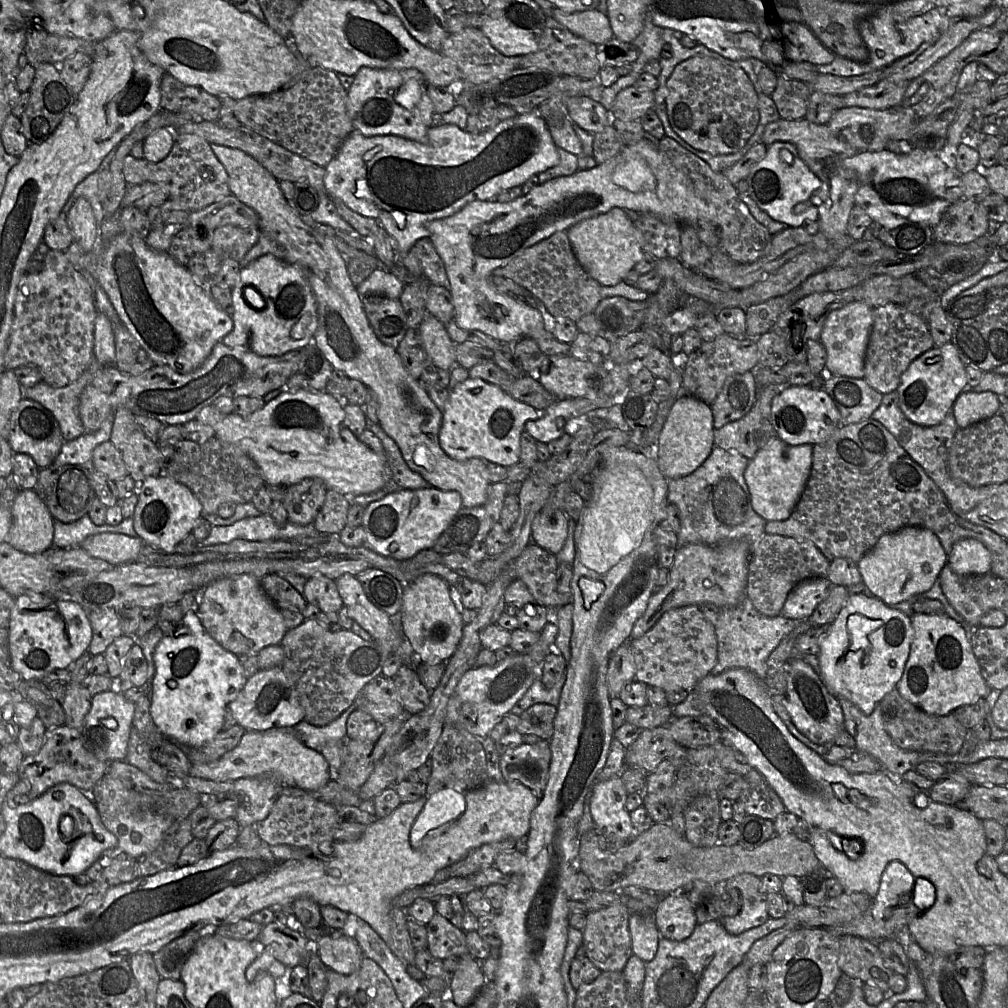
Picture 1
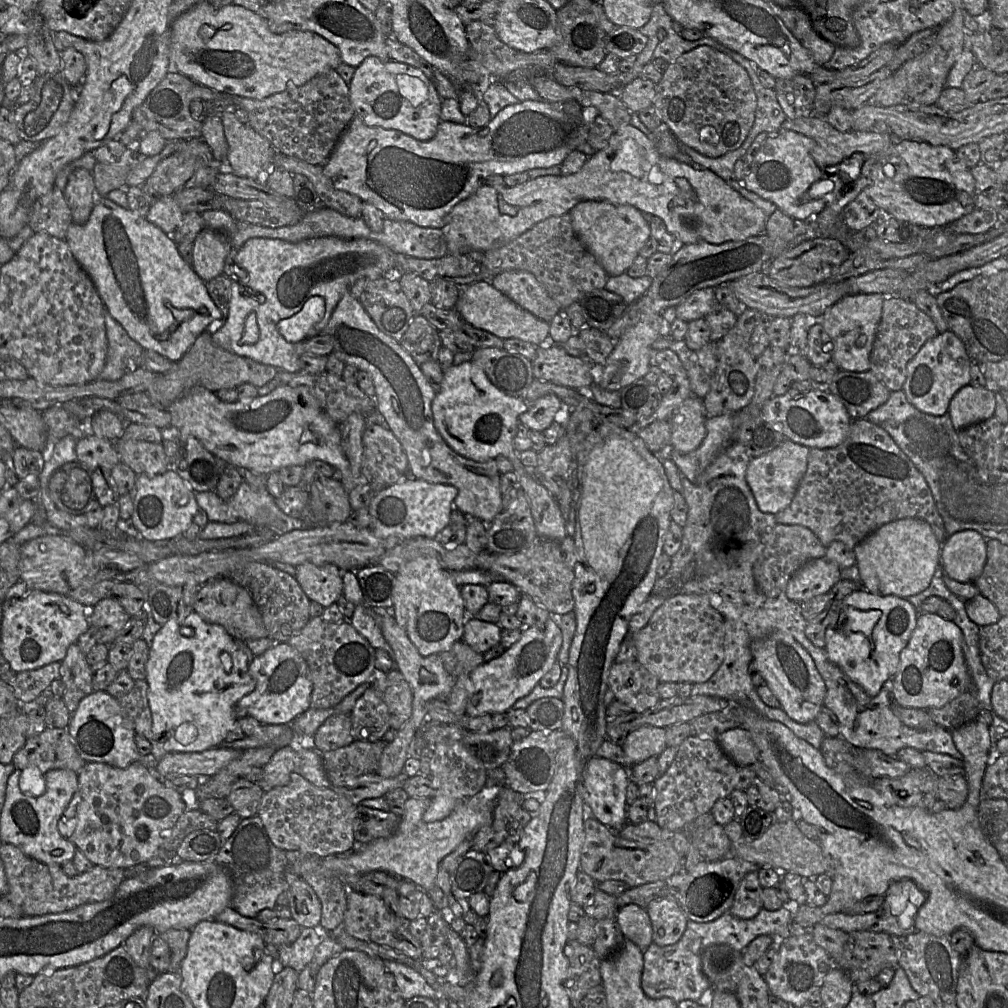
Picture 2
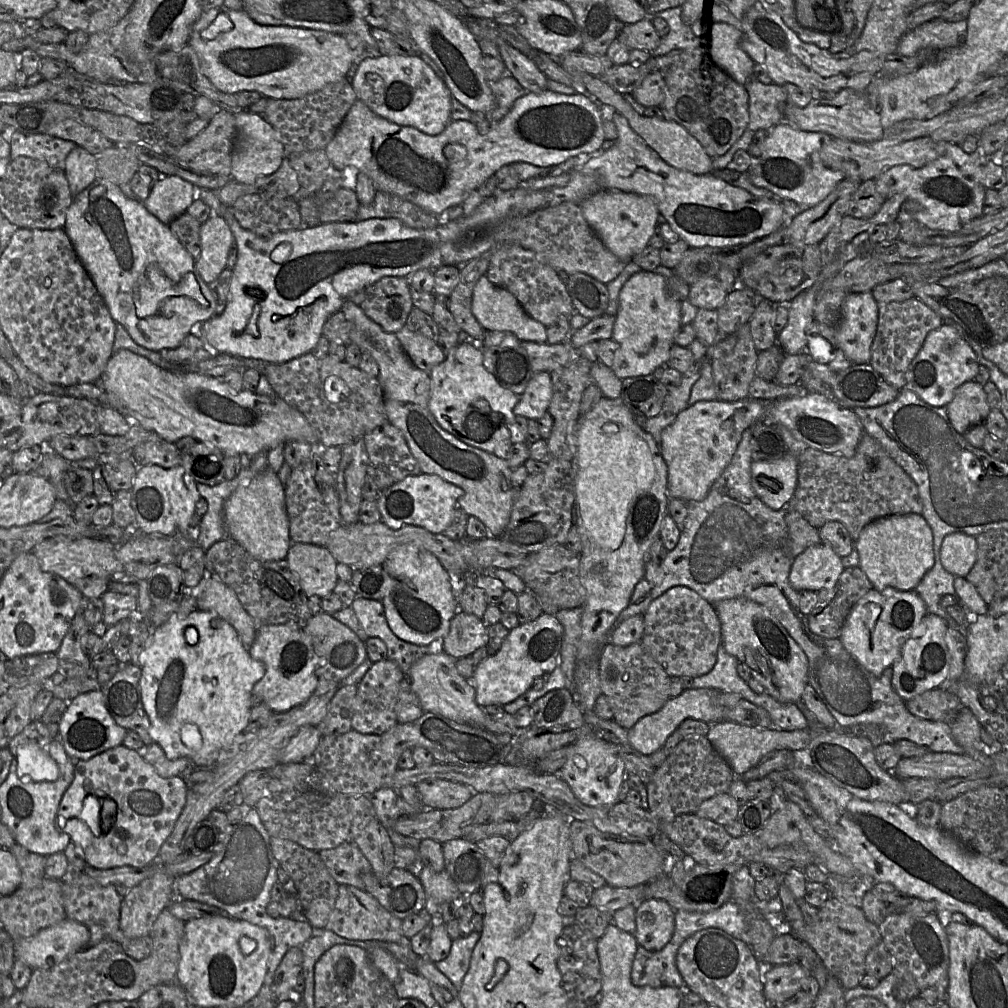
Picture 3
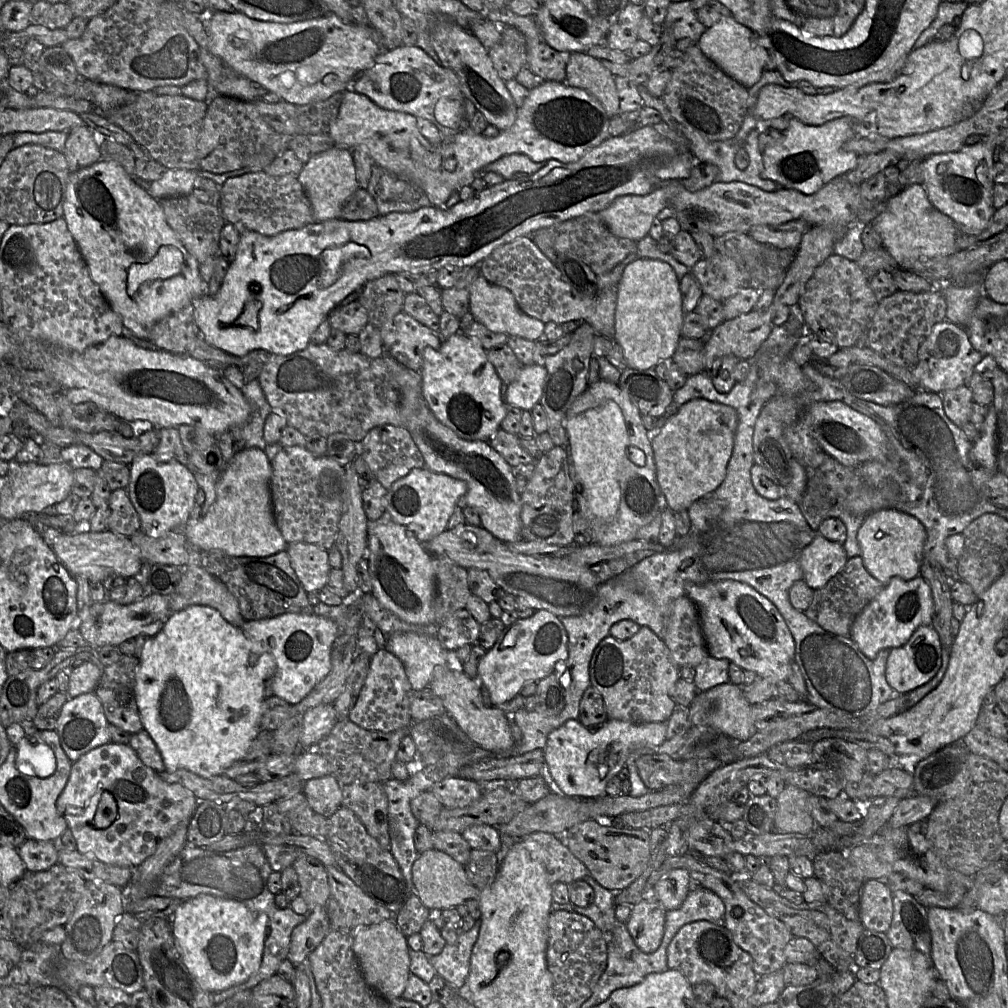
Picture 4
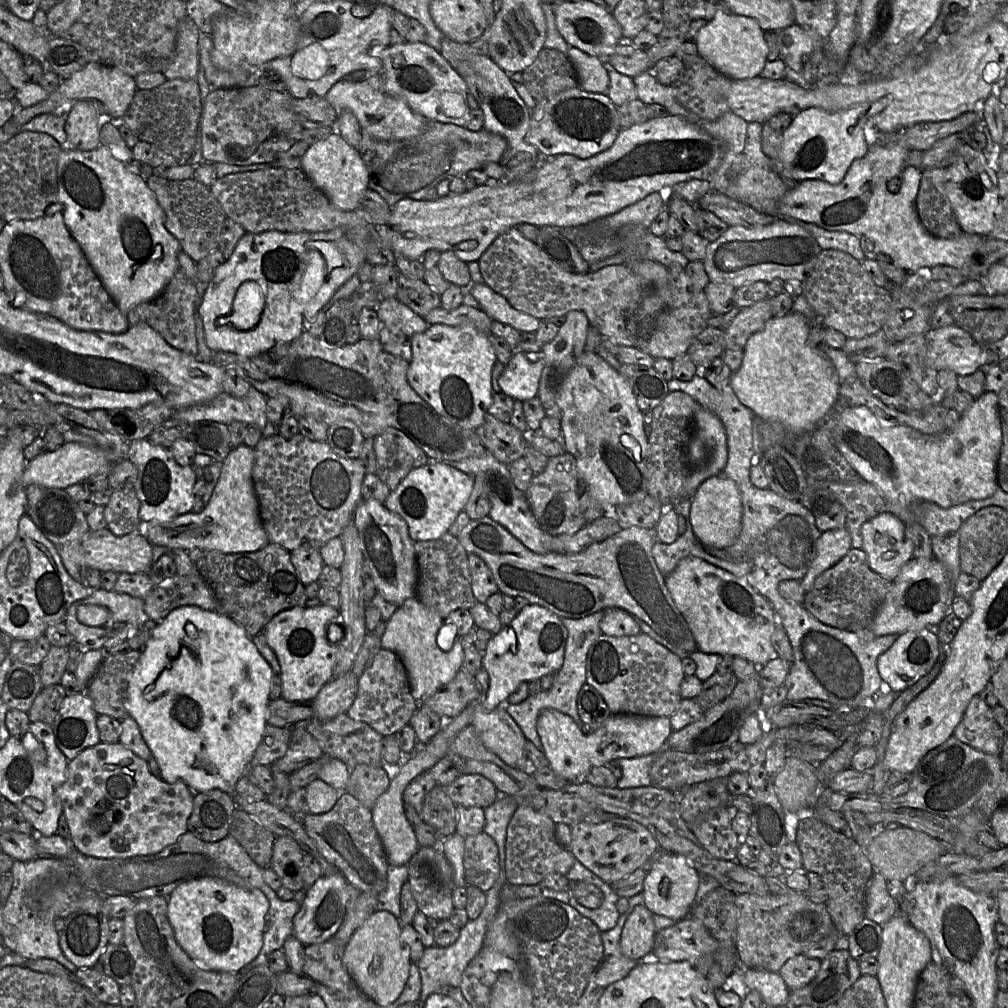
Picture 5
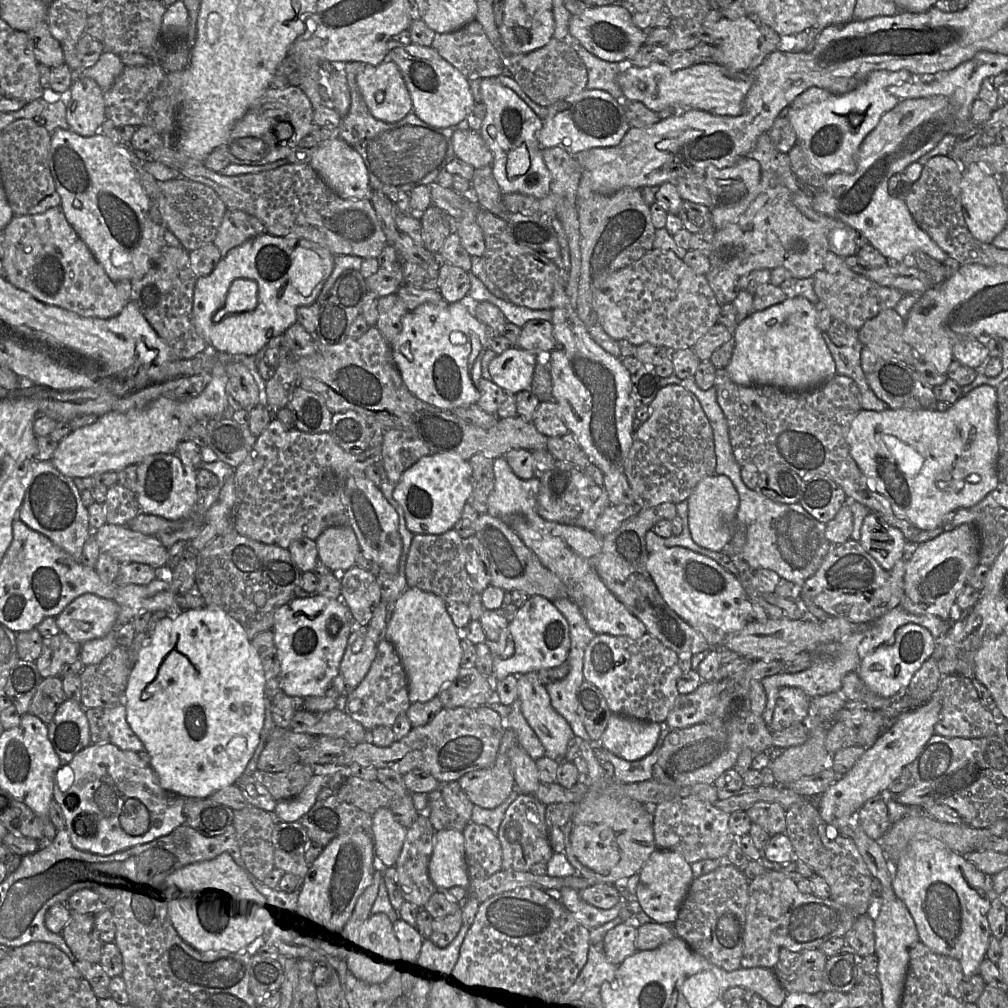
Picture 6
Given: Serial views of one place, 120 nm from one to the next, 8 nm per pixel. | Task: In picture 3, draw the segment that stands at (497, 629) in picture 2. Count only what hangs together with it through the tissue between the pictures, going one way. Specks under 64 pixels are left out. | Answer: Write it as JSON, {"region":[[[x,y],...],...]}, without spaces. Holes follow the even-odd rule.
{"region":[[[458,610],[448,634],[439,643],[440,649],[453,657],[471,657],[474,651],[488,645],[487,624],[483,619]]]}

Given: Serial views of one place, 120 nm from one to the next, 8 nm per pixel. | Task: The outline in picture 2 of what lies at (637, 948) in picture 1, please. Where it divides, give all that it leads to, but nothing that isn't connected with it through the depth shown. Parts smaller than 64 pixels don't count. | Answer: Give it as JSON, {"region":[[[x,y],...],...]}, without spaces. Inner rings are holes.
{"region":[[[628,904],[618,909],[616,922],[624,936],[643,952],[652,944],[652,925],[646,909]]]}

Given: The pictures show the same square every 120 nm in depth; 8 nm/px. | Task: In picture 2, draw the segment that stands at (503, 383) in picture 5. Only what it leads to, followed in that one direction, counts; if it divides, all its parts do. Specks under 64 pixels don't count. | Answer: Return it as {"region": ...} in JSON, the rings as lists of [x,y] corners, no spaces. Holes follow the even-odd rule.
{"region":[[[549,394],[538,398],[530,404],[529,409],[519,415],[519,422],[530,430],[543,432],[553,422],[563,402],[555,395]]]}

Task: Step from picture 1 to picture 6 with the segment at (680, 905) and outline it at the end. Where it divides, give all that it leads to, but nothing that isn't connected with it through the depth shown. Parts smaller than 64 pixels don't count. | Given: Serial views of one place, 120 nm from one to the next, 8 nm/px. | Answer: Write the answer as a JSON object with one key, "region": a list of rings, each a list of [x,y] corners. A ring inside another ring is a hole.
{"region":[[[633,917],[609,930],[604,938],[607,959],[619,965],[636,951],[638,920]]]}

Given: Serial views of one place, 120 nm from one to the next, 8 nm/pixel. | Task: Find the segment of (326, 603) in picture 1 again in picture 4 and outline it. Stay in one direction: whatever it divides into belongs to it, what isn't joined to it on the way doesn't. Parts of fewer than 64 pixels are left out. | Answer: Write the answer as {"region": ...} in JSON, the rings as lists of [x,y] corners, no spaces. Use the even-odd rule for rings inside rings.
{"region":[[[305,542],[288,544],[286,550],[291,566],[307,593],[318,592],[327,586],[332,568],[328,559],[329,550]]]}

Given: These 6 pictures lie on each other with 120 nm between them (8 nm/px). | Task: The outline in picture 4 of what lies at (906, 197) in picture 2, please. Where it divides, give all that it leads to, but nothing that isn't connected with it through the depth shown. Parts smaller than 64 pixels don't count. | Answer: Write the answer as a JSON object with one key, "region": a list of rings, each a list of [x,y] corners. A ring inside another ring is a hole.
{"region":[[[982,137],[982,143],[958,152],[932,155],[923,162],[923,187],[929,201],[950,217],[962,234],[977,235],[990,224],[993,206],[994,164],[999,160],[997,138]]]}

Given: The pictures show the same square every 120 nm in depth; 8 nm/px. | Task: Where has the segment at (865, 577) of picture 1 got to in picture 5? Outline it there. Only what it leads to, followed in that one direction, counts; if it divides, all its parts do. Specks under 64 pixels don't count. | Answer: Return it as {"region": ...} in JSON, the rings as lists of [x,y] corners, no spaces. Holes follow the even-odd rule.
{"region":[[[882,513],[864,522],[861,536],[869,567],[889,581],[894,581],[902,567],[913,558],[913,543],[905,533],[905,524],[892,513]]]}

